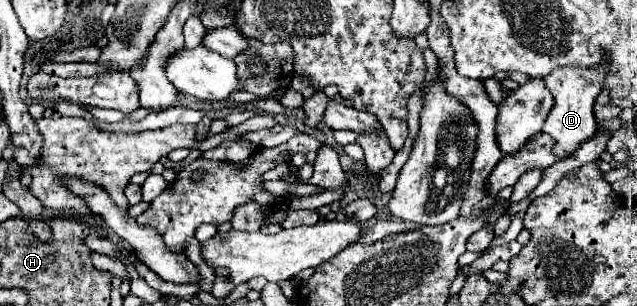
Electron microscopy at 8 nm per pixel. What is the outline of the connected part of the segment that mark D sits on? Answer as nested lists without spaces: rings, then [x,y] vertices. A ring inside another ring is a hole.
[[[596,64],[590,68],[578,68],[578,66],[566,66],[566,68],[554,68],[550,72],[550,76],[546,76],[546,86],[552,92],[556,104],[550,110],[546,124],[544,124],[544,132],[550,134],[556,140],[554,146],[554,154],[564,158],[570,156],[582,142],[586,142],[588,138],[594,136],[596,132],[596,118],[592,114],[592,106],[596,96],[602,90],[602,82],[604,82],[604,72],[606,72],[606,64]]]

